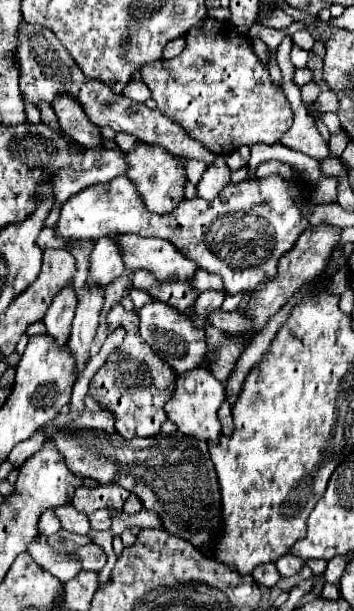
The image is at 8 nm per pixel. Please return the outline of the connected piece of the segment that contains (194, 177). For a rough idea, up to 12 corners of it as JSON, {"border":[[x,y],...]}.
{"border":[[190,158],[186,162],[188,180],[196,186],[204,174],[204,166]]}

